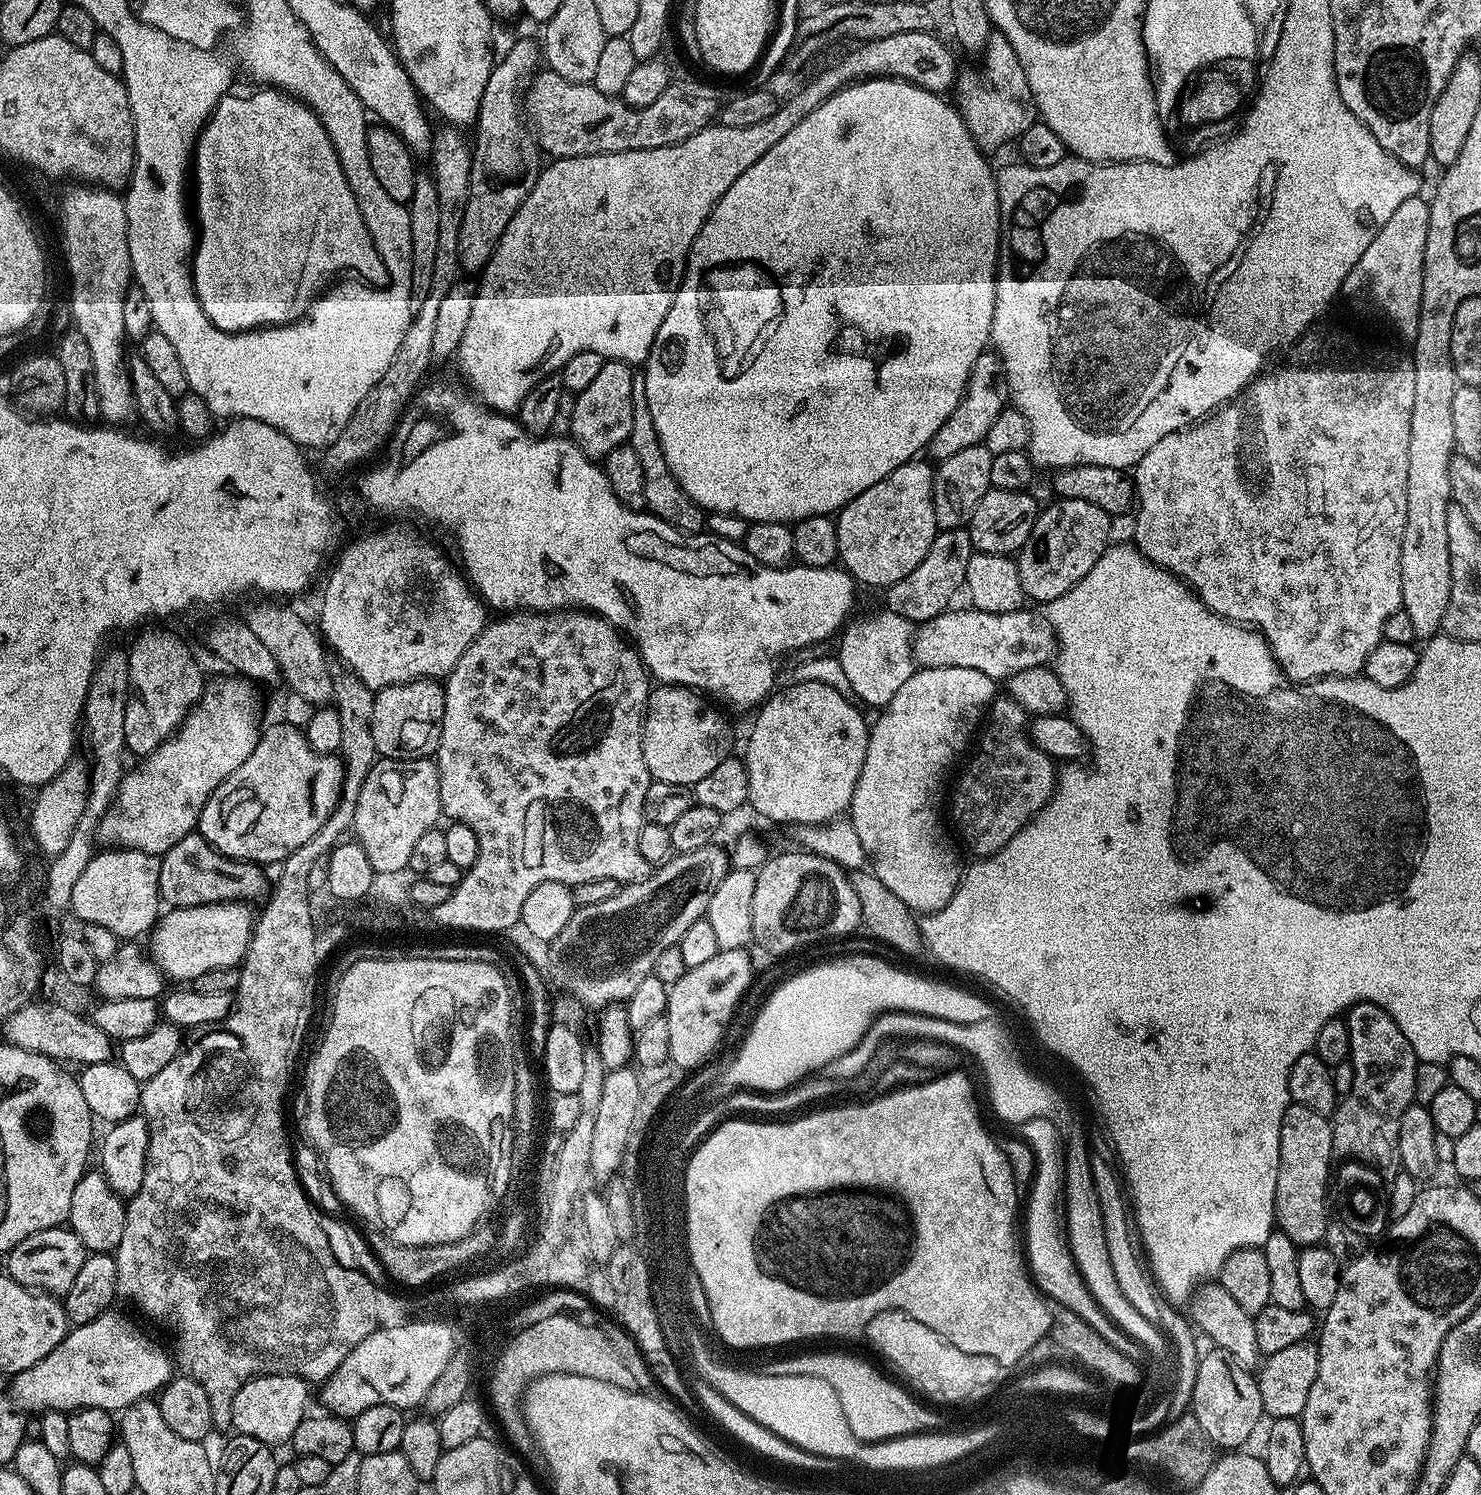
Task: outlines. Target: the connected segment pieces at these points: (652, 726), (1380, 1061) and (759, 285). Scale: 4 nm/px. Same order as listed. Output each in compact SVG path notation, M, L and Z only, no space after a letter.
M660 684L649 691L642 743L644 761L653 780L694 786L729 756L728 724L715 706L697 689L682 684Z
M1357 1002L1347 1009L1346 1019L1350 1030L1350 1057L1354 1066L1354 1086L1343 1093L1338 1107L1331 1117L1332 1151L1340 1158L1359 1158L1365 1162L1376 1162L1379 1156L1396 1156L1398 1130L1405 1108L1411 1108L1416 1098L1416 1065L1414 1050L1402 1034L1398 1022L1378 1004Z
M733 262L707 273L706 292L712 295L710 332L716 342L720 370L731 377L743 376L764 355L764 343L784 315L780 285L755 262Z

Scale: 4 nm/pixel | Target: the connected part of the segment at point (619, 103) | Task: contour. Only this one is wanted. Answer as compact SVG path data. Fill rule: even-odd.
M551 70L537 71L522 96L522 108L530 117L536 143L552 158L677 144L698 134L698 130L706 127L705 121L715 121L721 107L722 96L700 80L673 79L668 88L658 94L658 99L650 102L650 106L631 108L620 96L607 96L591 83L570 82ZM700 108L704 111L705 121L700 120Z

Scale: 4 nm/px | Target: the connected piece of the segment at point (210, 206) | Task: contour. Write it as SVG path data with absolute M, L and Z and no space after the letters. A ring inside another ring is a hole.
M283 90L278 93L266 93L265 96L252 96L252 100L224 100L224 104L220 104L220 112L216 112L212 124L208 124L208 132L204 132L204 140L200 140L200 164L194 169L194 176L196 176L194 220L198 225L198 235L194 240L194 251L190 261L192 285L196 291L200 309L208 315L212 324L222 330L239 332L250 328L290 324L293 320L300 319L312 307L313 300L321 295L325 285L333 279L331 276L335 272L348 271L348 274L355 274L361 281L377 288L388 287L390 281L384 256L378 254L370 238L368 227L360 213L360 201L350 190L350 182L346 182L342 162L338 162L338 154L334 150L334 142L330 142L330 134L326 134L326 126L322 126L314 110L310 110L303 100L288 96Z

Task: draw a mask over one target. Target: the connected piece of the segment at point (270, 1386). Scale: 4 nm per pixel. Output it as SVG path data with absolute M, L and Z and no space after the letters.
M255 1376L234 1394L231 1427L241 1436L258 1438L269 1446L287 1445L298 1422L309 1411L308 1384L303 1376Z

